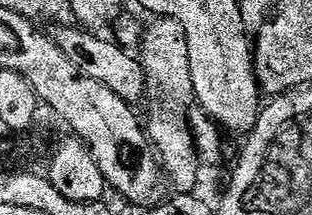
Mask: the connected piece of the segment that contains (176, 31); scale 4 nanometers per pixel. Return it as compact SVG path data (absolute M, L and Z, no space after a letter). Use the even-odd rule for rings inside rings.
M156 17L151 20L153 23L147 24L146 30L143 32L143 39L138 48L138 58L144 67L147 86L154 89L160 94L160 99L166 106L161 111L156 111L152 115L152 120L146 123L146 134L150 140L151 146L154 148L163 170L166 172L167 178L177 188L180 193L192 193L197 189L196 178L200 175L202 163L197 156L196 146L193 143L192 129L189 126L189 120L184 115L184 110L188 106L193 106L194 96L192 93L192 78L190 77L190 49L188 48L188 38L186 37L186 29L182 29L182 25L177 19L169 19L167 17Z

